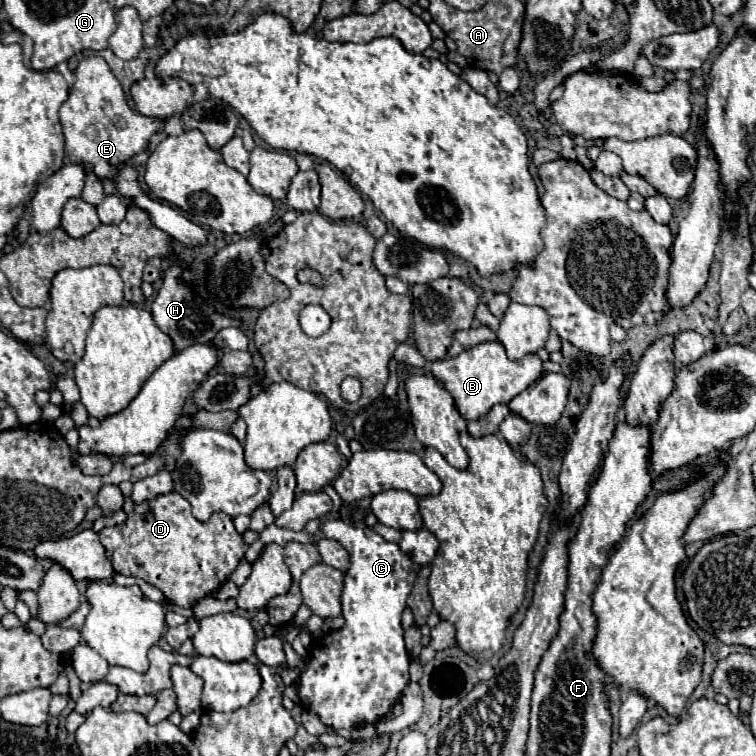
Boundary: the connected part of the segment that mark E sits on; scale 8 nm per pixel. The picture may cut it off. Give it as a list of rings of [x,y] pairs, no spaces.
[[[100,56],[84,58],[76,68],[74,78],[72,92],[60,106],[60,124],[66,138],[66,158],[72,164],[90,164],[98,180],[114,178],[122,164],[146,150],[154,134],[162,134],[164,120],[136,114],[128,106],[120,82]]]

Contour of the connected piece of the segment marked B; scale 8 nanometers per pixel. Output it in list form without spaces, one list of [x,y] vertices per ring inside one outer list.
[[[404,342],[396,348],[394,360],[416,368],[424,368],[438,382],[442,382],[444,388],[452,394],[456,410],[464,420],[476,420],[484,416],[494,404],[508,404],[514,396],[518,396],[522,390],[526,390],[542,376],[542,360],[536,354],[528,354],[520,360],[508,360],[504,346],[500,342],[484,342],[476,348],[464,350],[456,358],[444,358],[436,362],[424,360],[412,344]]]

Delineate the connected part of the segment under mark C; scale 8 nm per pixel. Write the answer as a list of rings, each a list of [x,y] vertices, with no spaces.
[[[328,520],[322,526],[322,534],[326,538],[338,540],[350,552],[350,568],[346,572],[346,586],[344,586],[344,620],[346,624],[338,632],[330,632],[314,646],[310,658],[306,660],[306,672],[300,676],[298,682],[298,696],[300,704],[310,712],[318,714],[320,720],[330,728],[346,728],[352,730],[358,724],[374,724],[384,718],[390,708],[398,702],[404,686],[408,684],[408,652],[404,648],[402,638],[402,624],[400,614],[406,608],[408,594],[412,584],[418,576],[420,566],[406,556],[398,544],[386,542],[380,534],[372,528],[354,528],[340,520]]]

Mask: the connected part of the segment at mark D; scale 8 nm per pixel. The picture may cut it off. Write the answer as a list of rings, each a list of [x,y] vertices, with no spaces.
[[[178,492],[136,504],[124,524],[102,528],[98,536],[114,572],[144,578],[182,608],[192,608],[198,600],[216,592],[248,550],[230,516],[216,512],[208,522],[200,522],[192,516],[188,500]]]

